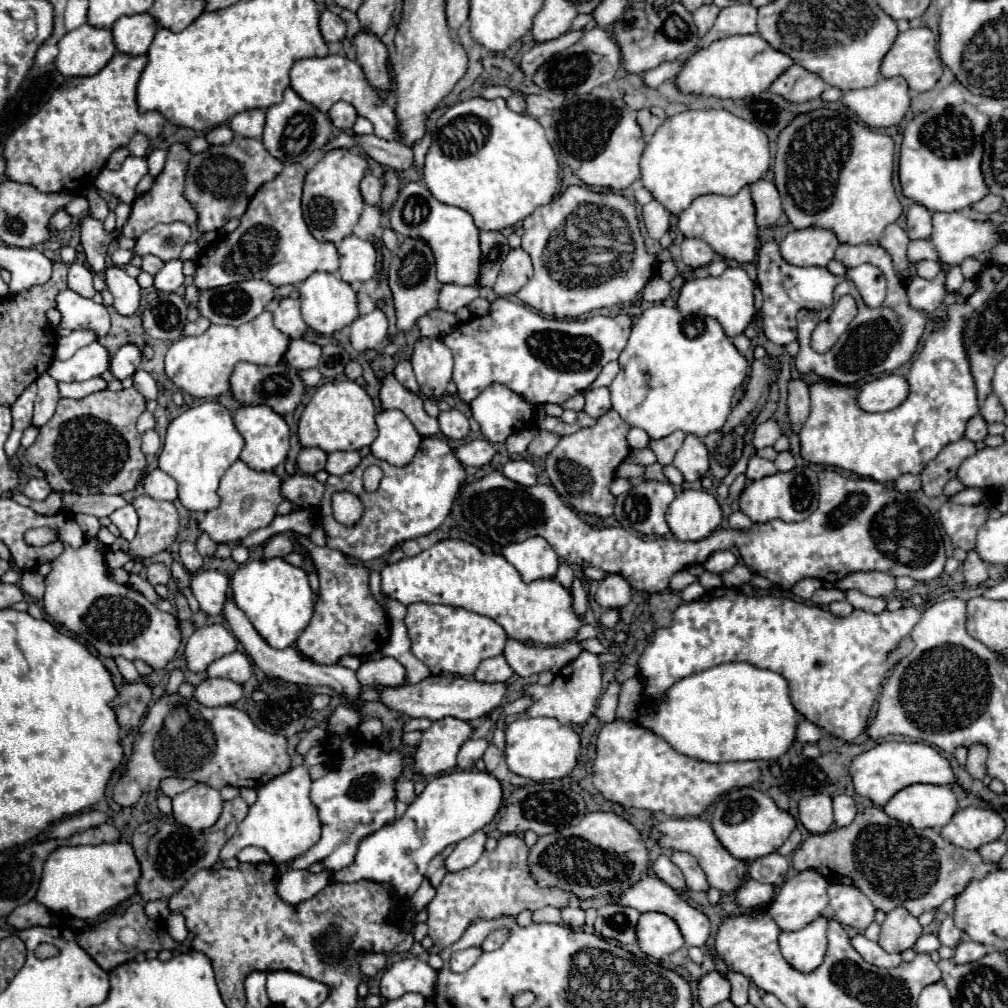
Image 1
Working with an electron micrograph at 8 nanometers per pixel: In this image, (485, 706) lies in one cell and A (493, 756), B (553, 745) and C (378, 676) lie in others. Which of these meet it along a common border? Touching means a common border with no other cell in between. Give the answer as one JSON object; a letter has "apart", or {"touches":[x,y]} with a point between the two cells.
{"A":"apart","B":"apart","C":{"touches":[392,686]}}

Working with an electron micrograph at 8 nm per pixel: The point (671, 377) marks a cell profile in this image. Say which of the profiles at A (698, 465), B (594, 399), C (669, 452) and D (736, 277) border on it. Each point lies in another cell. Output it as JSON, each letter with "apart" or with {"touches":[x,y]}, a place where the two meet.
{"A":{"touches":[695,435]},"B":{"touches":[610,396]},"C":{"touches":[669,434]},"D":{"touches":[704,315]}}

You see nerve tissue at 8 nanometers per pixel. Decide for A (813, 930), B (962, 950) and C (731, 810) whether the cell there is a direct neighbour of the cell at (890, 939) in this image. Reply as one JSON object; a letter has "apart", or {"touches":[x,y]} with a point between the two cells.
{"A":"apart","B":"apart","C":"apart"}

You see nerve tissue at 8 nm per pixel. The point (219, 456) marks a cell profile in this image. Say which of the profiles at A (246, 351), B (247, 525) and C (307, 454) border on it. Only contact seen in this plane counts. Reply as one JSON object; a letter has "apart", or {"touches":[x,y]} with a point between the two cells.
{"A":{"touches":[207,399]},"B":{"touches":[219,485]},"C":"apart"}

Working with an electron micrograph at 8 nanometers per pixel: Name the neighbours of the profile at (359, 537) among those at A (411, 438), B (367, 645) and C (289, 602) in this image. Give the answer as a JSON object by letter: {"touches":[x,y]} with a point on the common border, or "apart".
{"A":{"touches":[393,464]},"B":{"touches":[345,555]},"C":"apart"}

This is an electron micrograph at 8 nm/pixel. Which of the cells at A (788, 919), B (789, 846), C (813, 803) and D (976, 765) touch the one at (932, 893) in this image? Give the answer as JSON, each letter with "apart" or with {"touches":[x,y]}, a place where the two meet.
{"A":{"touches":[814,870]},"B":{"touches":[798,847]},"C":{"touches":[821,832]},"D":"apart"}

